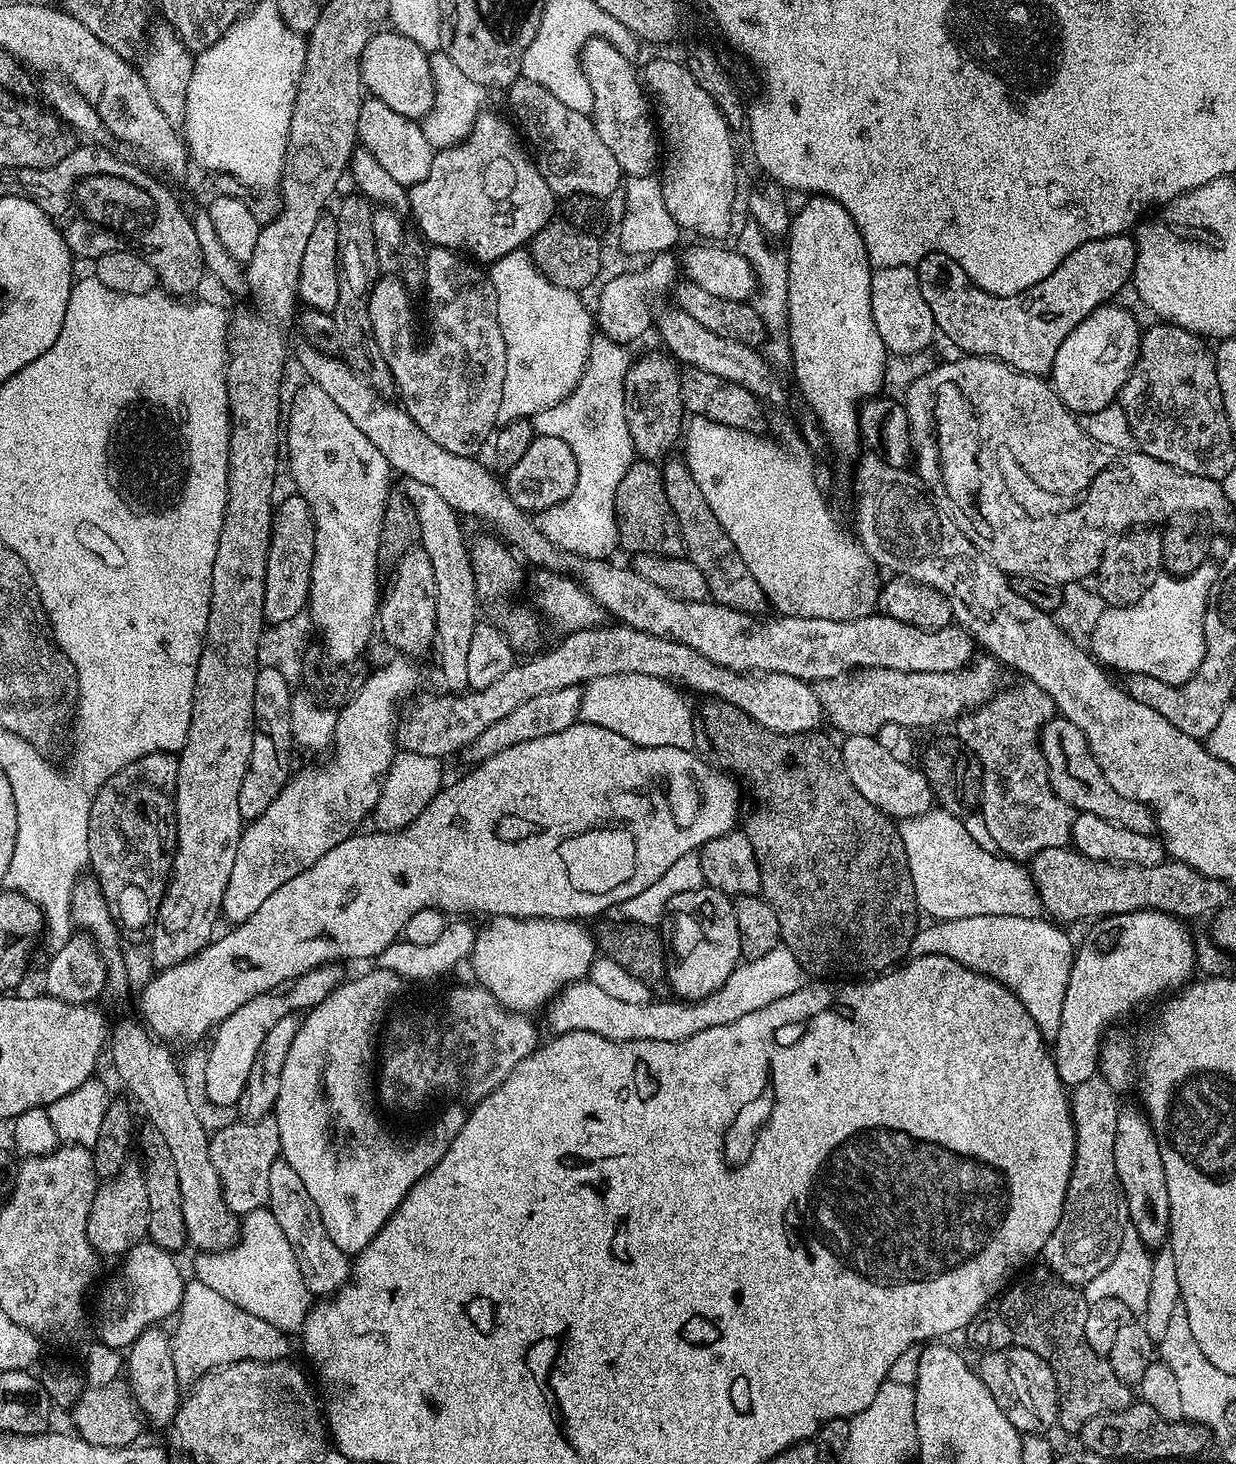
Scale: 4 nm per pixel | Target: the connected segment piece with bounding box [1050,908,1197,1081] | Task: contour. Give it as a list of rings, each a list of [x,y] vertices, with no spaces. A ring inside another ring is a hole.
[[[1147,908],[1117,916],[1106,916],[1091,925],[1093,928],[1085,934],[1084,941],[1081,944],[1079,941],[1075,949],[1070,982],[1066,982],[1066,998],[1062,1000],[1062,1026],[1058,1026],[1058,1034],[1050,1048],[1060,1080],[1067,1081],[1068,1072],[1078,1071],[1080,1060],[1088,1060],[1091,1056],[1092,1059],[1099,1057],[1102,1041],[1105,1039],[1104,1031],[1111,1024],[1126,1019],[1135,1008],[1142,1007],[1147,1000],[1159,1001],[1165,994],[1175,993],[1193,979],[1197,971],[1196,942],[1193,933],[1188,933],[1184,924],[1187,923],[1179,916]]]

